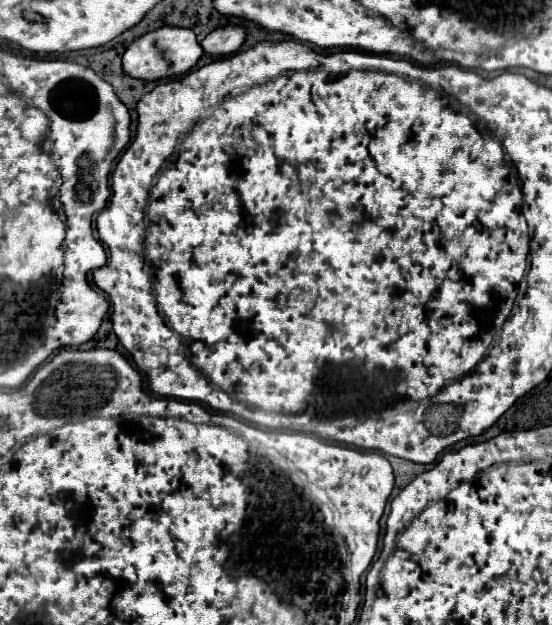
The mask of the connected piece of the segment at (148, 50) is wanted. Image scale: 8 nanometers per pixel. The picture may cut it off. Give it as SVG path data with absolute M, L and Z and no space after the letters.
M165 25L141 35L127 47L127 51L123 53L123 71L135 79L155 81L155 79L187 73L199 61L201 55L203 55L203 49L191 29Z

